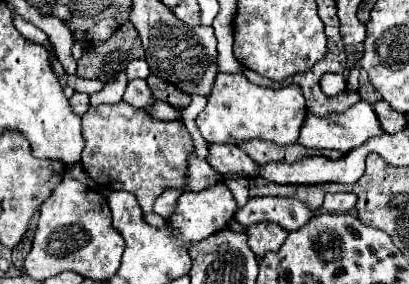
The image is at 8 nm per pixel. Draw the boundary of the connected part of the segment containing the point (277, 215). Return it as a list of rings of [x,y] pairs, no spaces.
[[[251,198],[237,214],[235,220],[243,226],[251,226],[257,222],[273,222],[279,224],[283,230],[293,232],[299,230],[303,224],[309,222],[313,212],[303,208],[299,200],[287,198]]]

